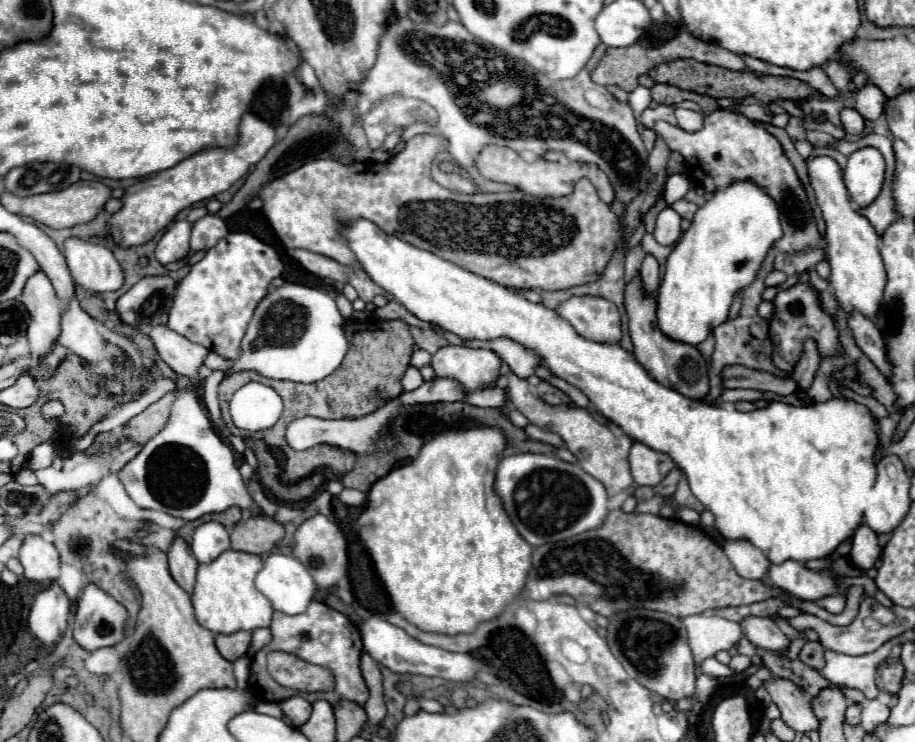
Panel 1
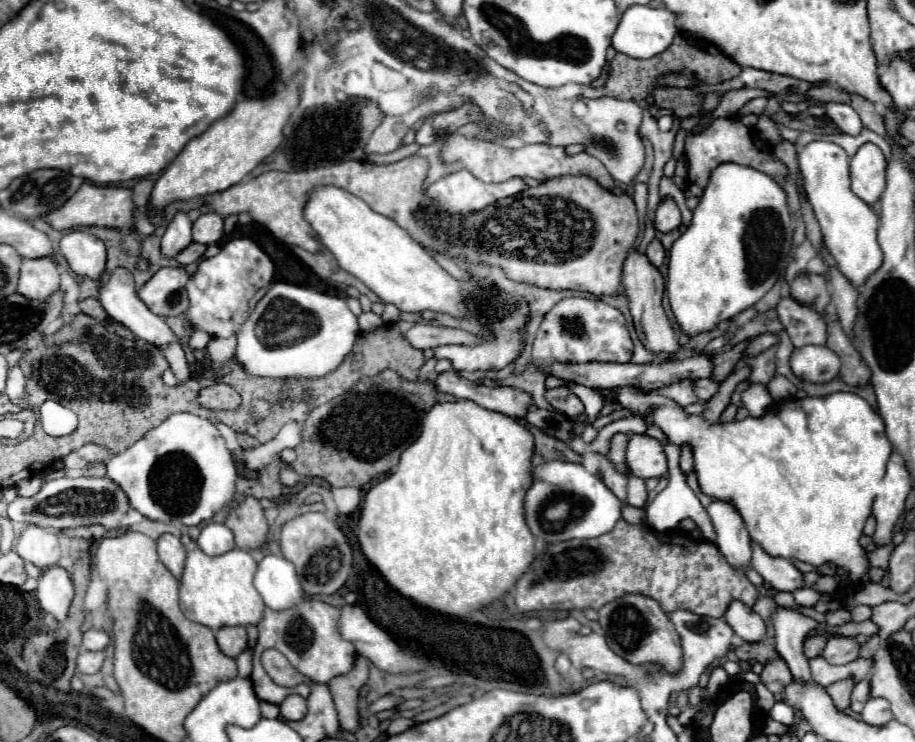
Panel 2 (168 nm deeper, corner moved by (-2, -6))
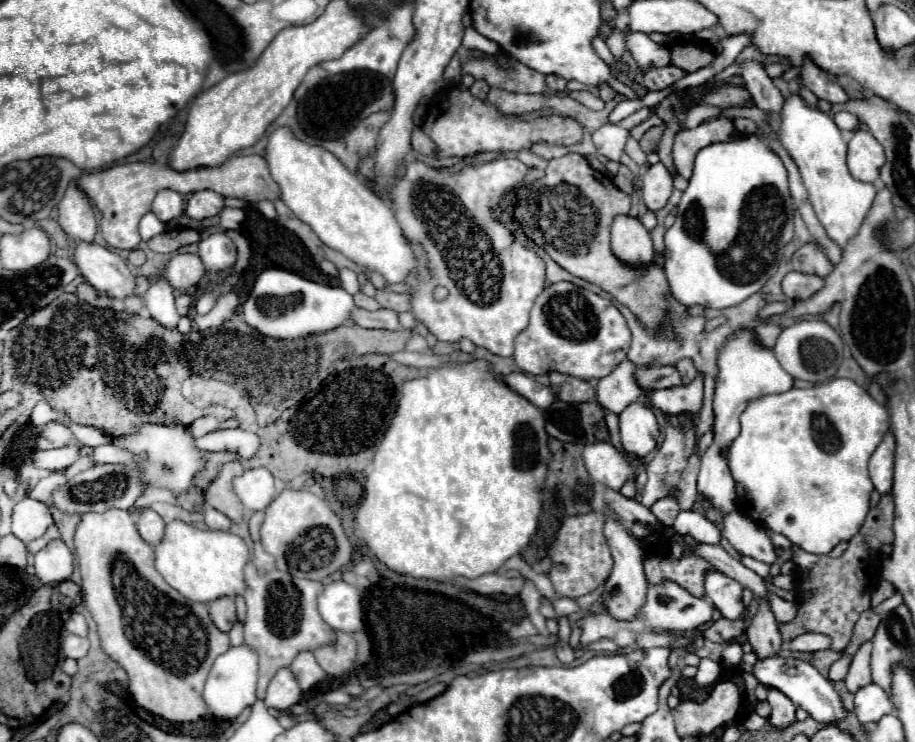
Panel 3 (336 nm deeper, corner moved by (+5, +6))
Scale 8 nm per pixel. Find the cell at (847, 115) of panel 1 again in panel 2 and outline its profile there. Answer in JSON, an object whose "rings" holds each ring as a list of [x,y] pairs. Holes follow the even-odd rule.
{"rings":[[[827,103],[827,105],[825,105],[825,111],[827,111],[827,117],[833,119],[833,123],[835,123],[843,133],[859,135],[859,131],[863,129],[861,119],[859,119],[859,115],[853,111],[851,105],[845,105],[845,103]]]}

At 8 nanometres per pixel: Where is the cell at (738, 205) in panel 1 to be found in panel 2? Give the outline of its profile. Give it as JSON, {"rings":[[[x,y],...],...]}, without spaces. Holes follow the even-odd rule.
{"rings":[[[721,163],[719,167],[715,167],[711,171],[709,183],[707,183],[707,187],[705,187],[705,191],[703,191],[703,195],[699,199],[699,205],[693,211],[691,225],[673,243],[673,247],[669,251],[667,295],[669,295],[669,303],[671,303],[671,309],[673,309],[673,315],[675,315],[677,323],[683,327],[683,331],[687,331],[687,335],[697,335],[697,333],[703,333],[703,331],[711,331],[711,329],[715,329],[715,325],[719,321],[727,321],[727,319],[735,317],[737,313],[753,307],[777,283],[779,273],[783,271],[783,261],[791,251],[791,245],[793,245],[793,221],[791,221],[791,213],[789,213],[789,207],[787,207],[787,195],[783,191],[783,187],[771,175],[767,175],[763,171],[757,171],[753,167],[745,167],[745,165],[737,165],[737,163]]]}

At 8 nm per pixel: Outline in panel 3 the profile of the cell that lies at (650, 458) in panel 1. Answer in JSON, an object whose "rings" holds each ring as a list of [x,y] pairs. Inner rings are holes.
{"rings":[[[632,403],[620,413],[620,437],[626,453],[646,457],[656,449],[658,435],[658,423],[650,407]]]}

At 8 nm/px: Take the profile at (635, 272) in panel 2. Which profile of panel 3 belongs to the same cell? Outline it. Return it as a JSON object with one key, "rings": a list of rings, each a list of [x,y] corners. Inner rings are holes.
{"rings":[[[620,215],[612,223],[612,253],[628,267],[648,269],[654,263],[650,233],[634,219]]]}

